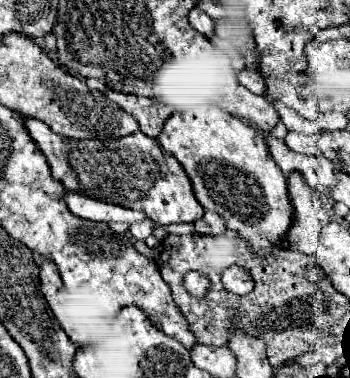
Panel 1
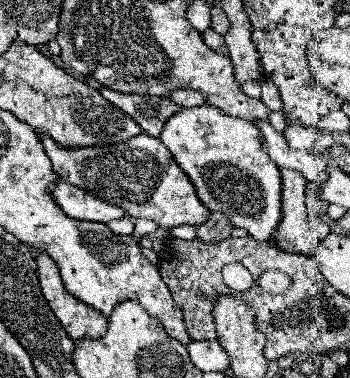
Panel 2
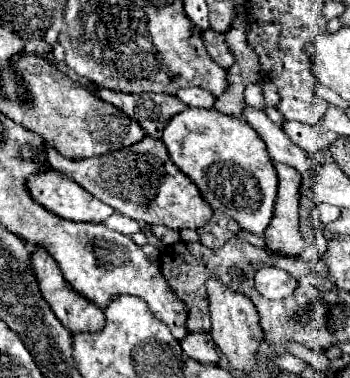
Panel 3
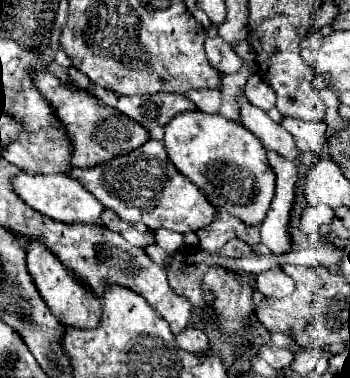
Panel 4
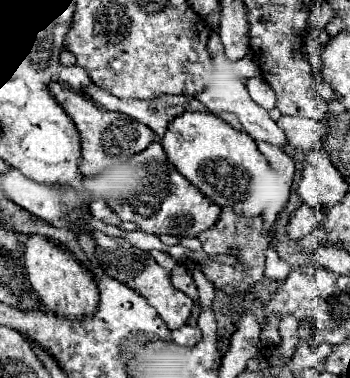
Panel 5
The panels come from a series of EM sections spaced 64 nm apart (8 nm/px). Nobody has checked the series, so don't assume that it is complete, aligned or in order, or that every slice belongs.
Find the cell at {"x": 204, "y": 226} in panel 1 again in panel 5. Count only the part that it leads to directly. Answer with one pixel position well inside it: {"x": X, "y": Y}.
{"x": 232, "y": 231}

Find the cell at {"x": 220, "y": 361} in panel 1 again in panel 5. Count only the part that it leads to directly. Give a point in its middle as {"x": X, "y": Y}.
{"x": 186, "y": 337}

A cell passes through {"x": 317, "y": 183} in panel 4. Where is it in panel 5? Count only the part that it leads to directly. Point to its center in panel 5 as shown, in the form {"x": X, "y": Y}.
{"x": 321, "y": 185}

